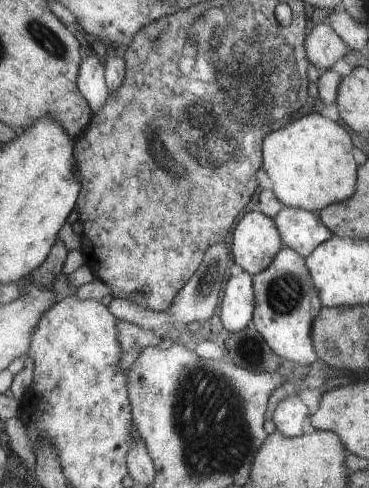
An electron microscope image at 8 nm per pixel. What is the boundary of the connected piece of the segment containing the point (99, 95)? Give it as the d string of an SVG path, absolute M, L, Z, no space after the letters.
M95 55L83 58L78 66L76 87L92 112L96 113L103 106L109 93L104 81L103 61Z

